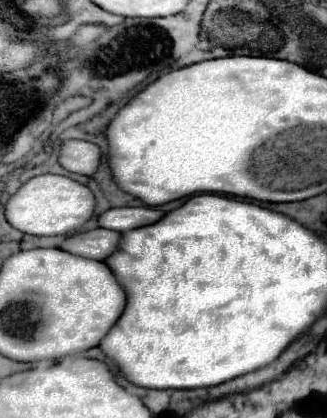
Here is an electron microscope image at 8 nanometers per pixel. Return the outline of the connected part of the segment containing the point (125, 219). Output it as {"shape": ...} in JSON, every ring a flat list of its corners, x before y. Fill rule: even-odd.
{"shape":[[139,206,139,208,109,208,97,218,97,224,101,228,109,228,115,232,125,232,133,230,139,226,147,226,157,222,163,216,159,208,149,208,149,206]]}

